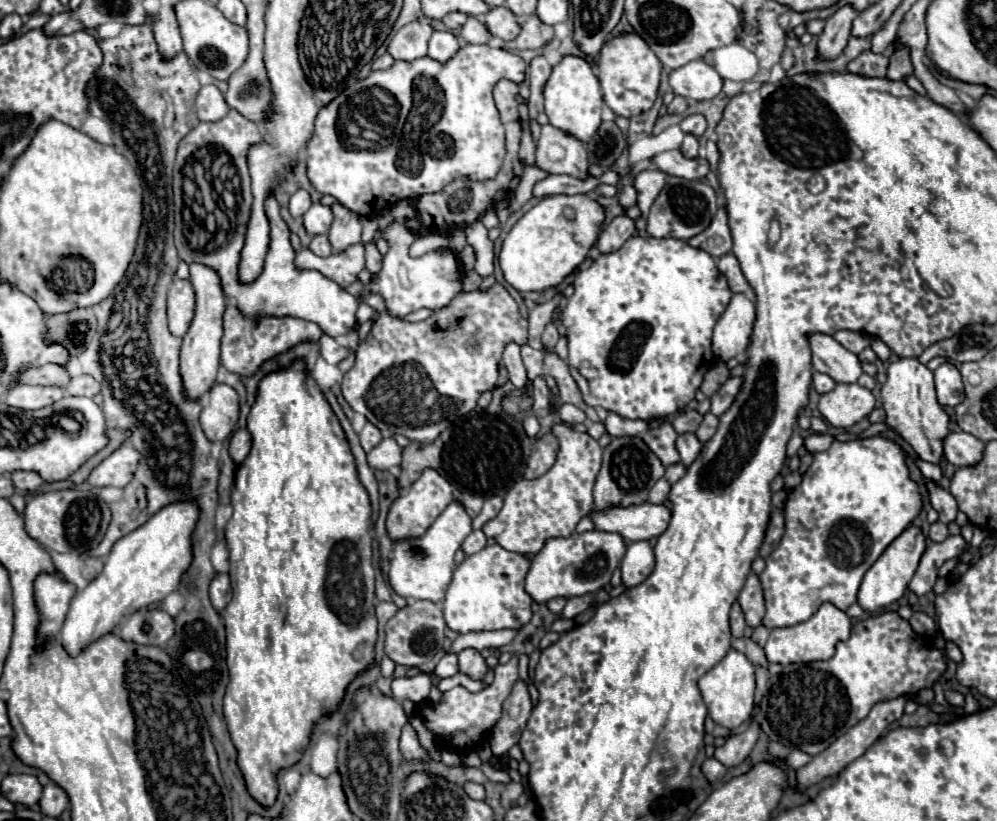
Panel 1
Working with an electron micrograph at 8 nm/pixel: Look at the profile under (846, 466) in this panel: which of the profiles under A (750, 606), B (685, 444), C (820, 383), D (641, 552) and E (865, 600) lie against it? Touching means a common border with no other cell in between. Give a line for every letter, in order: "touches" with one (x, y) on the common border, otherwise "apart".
A: touches (763, 597)
B: apart
C: apart
D: apart
E: touches (877, 559)

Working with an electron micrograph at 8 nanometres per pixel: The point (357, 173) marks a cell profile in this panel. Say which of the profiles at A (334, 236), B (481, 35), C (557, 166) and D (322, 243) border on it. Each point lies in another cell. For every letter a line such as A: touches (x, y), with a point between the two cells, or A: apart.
A: touches (348, 209)
B: touches (476, 43)
C: apart
D: apart

